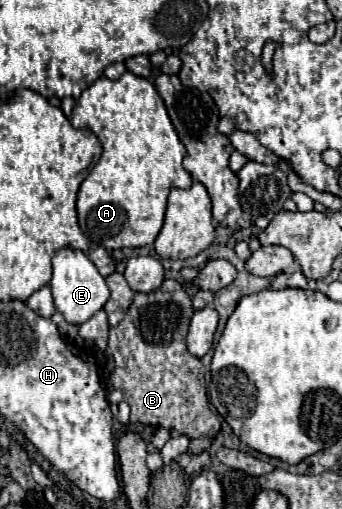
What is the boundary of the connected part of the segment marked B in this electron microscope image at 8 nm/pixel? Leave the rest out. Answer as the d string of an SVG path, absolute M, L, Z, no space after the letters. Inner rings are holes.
M166 278L154 292L136 292L120 326L110 330L108 350L116 362L110 380L114 388L122 390L130 406L130 422L178 430L190 438L214 438L220 430L220 420L216 420L208 404L204 366L186 350L186 332L192 314L192 300L174 278Z

